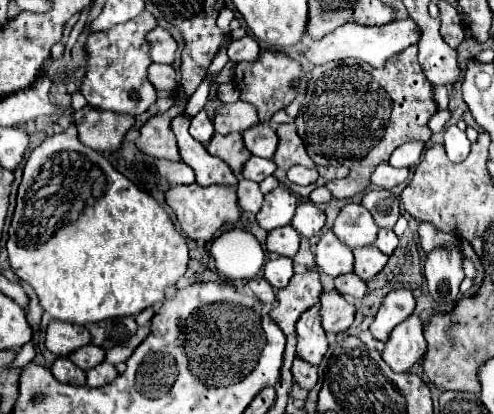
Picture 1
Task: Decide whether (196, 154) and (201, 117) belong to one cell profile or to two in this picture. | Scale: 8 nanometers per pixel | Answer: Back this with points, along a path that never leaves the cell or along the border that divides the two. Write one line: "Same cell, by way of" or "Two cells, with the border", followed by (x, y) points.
Two cells, with the border (190, 120), (189, 133), (191, 134), (191, 137), (199, 141), (199, 143), (203, 143), (203, 145), (207, 146)

